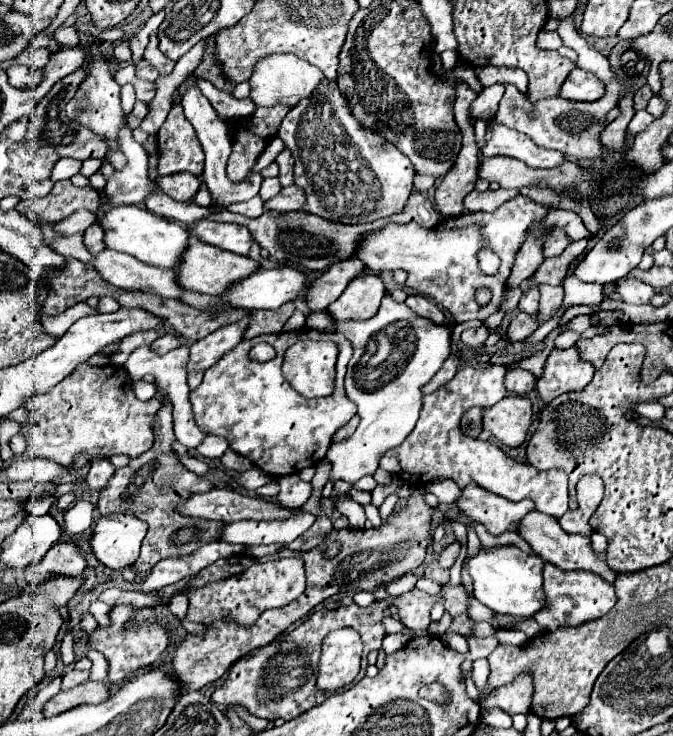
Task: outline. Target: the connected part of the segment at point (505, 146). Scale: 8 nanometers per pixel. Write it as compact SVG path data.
M491 122L491 138L481 148L483 156L511 156L533 168L555 168L565 158L561 152L537 146L523 132Z

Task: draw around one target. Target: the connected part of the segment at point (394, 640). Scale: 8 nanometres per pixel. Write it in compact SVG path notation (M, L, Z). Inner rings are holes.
M389 634L389 636L383 640L383 650L385 650L385 654L397 652L397 650L401 648L401 644L405 644L405 640L409 640L409 638L403 636L403 634Z

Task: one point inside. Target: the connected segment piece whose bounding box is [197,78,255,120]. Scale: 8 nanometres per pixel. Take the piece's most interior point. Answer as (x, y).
(228, 107)

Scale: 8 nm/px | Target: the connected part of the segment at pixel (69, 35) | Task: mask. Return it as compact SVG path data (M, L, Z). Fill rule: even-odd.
M59 26L55 34L59 36L59 42L61 42L61 44L63 44L63 40L67 40L67 46L79 44L79 36L77 36L75 26Z

